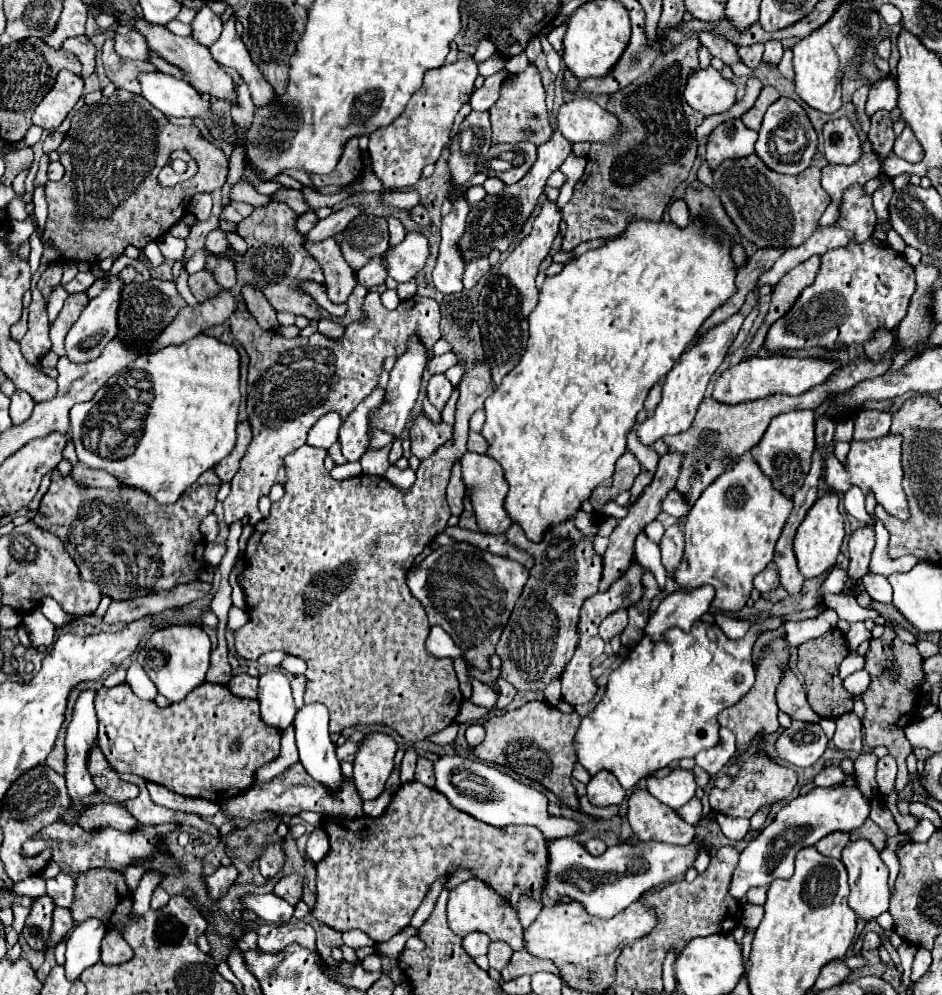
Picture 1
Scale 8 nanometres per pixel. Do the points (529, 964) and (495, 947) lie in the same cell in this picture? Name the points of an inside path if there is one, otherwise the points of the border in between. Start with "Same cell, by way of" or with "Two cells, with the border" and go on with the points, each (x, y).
Two cells, with the border (501, 971), (509, 964), (509, 961), (512, 959), (513, 953), (515, 951)

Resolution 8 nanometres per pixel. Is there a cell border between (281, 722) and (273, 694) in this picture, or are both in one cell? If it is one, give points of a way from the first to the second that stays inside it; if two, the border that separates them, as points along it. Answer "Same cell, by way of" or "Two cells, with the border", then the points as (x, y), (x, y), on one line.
Same cell, by way of (283, 721)

